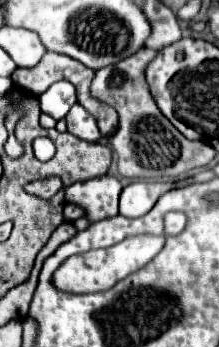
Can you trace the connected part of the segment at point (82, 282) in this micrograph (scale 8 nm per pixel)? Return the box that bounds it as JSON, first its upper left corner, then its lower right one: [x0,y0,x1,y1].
[53,212,187,294]

